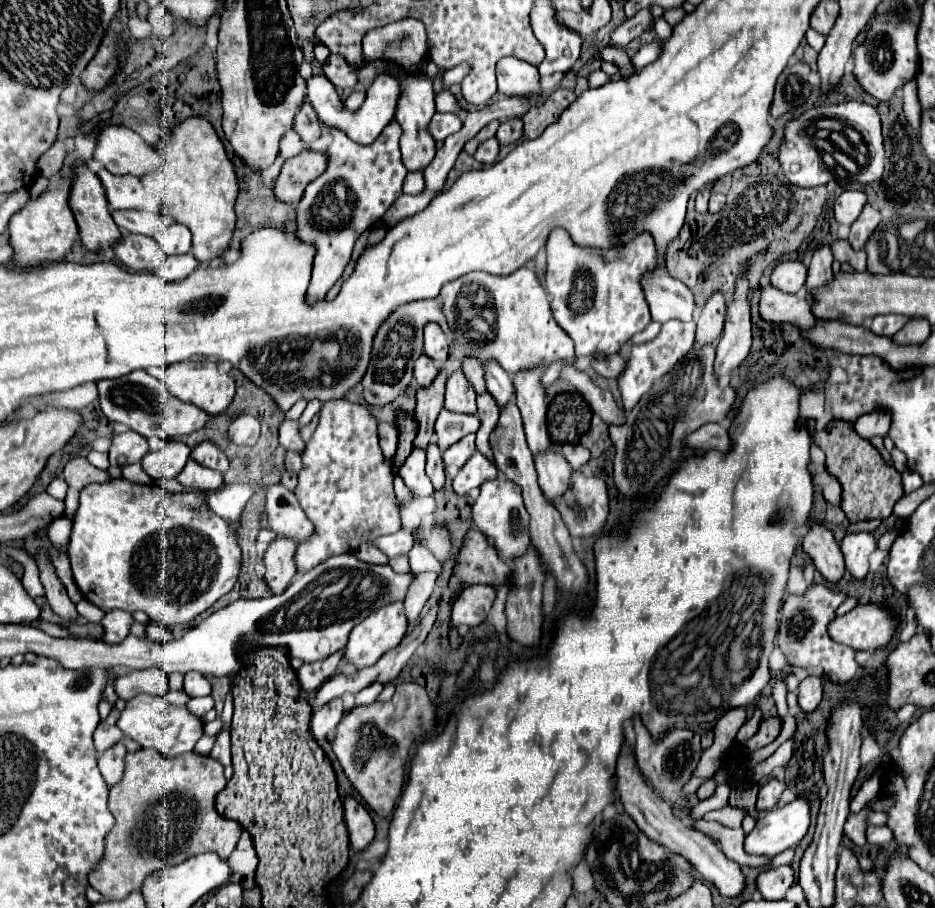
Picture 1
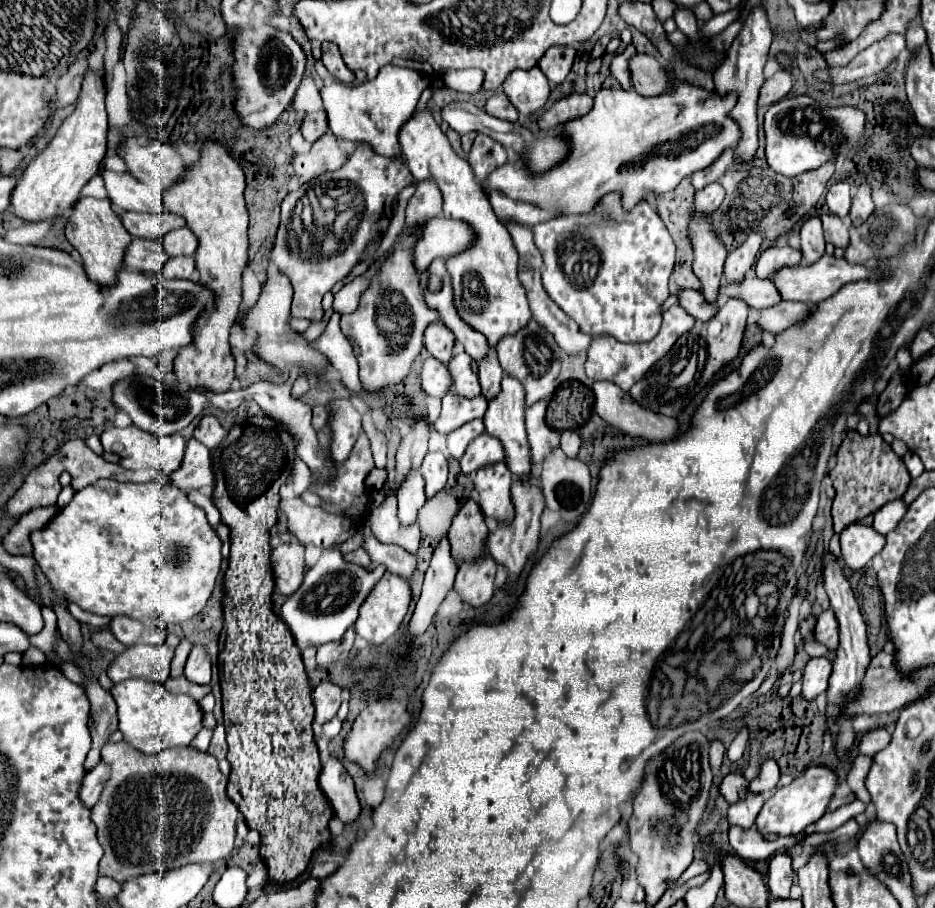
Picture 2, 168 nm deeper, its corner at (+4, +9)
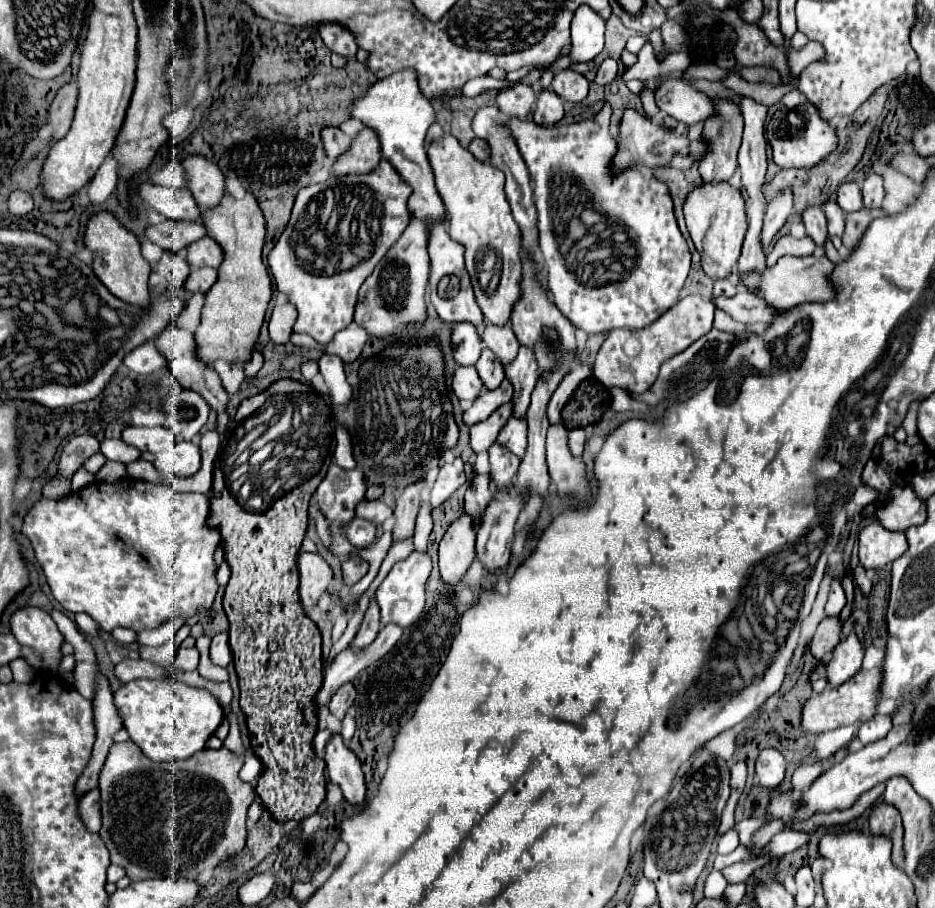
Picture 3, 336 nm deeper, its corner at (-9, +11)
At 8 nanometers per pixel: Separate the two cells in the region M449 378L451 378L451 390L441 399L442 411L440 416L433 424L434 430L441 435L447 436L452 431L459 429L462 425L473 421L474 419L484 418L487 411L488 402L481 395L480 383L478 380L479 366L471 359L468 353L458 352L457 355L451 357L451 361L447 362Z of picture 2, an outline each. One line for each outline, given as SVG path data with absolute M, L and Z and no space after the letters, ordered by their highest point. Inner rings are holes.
M458 352L447 362L449 378L451 378L452 394L459 395L461 398L473 399L481 394L480 383L478 380L479 366L471 359L468 353Z
M450 391L441 401L442 411L433 426L437 433L444 436L474 419L484 418L489 402L481 394L473 399L465 399Z

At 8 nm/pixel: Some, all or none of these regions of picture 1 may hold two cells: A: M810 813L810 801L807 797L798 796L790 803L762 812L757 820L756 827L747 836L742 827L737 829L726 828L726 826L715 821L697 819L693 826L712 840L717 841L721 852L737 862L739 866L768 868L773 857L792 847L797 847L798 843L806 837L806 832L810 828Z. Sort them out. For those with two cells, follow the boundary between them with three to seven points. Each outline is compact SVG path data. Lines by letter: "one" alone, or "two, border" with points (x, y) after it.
A: two, border (745, 835), (743, 849), (747, 853), (769, 855), (772, 857)

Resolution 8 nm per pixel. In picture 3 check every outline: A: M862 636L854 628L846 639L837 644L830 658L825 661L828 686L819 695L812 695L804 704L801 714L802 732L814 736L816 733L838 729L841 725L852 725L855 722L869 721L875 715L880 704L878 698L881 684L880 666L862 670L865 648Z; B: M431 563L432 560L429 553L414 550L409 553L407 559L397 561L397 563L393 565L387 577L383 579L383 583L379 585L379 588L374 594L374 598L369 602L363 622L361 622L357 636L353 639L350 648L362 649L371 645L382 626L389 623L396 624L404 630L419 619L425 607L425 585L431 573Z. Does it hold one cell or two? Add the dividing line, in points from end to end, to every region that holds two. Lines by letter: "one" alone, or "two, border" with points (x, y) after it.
A: two, border (861, 670), (855, 672), (837, 686), (828, 686)
B: two, border (375, 598), (379, 612), (382, 625)

